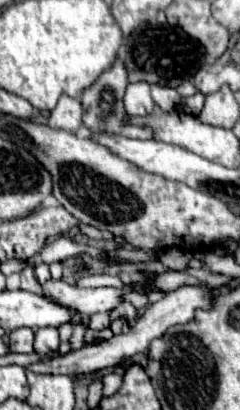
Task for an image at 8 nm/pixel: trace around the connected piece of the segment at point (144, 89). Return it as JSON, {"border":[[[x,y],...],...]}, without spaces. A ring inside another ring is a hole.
{"border":[[[144,82],[128,84],[124,106],[128,116],[148,116],[154,108],[154,102],[150,98],[150,84],[144,84]]]}

